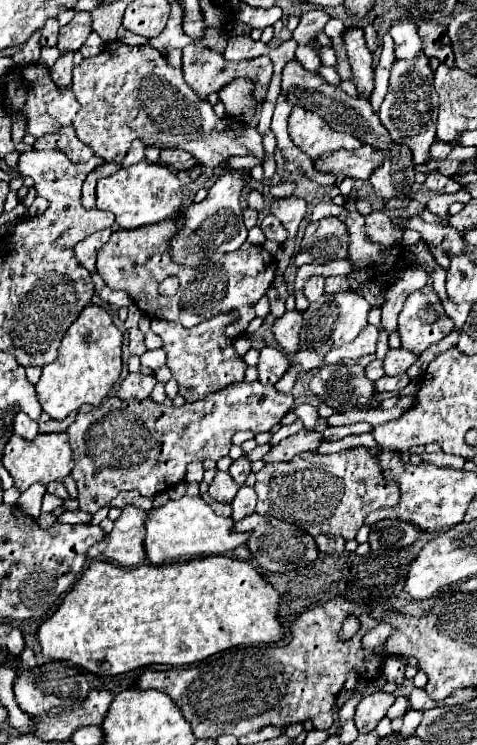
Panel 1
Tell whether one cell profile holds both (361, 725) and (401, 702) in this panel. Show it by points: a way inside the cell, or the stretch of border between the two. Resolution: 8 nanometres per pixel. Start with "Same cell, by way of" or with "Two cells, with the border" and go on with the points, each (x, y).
Two cells, with the border (387, 716), (388, 709), (390, 709), (390, 707), (394, 704), (396, 697)

